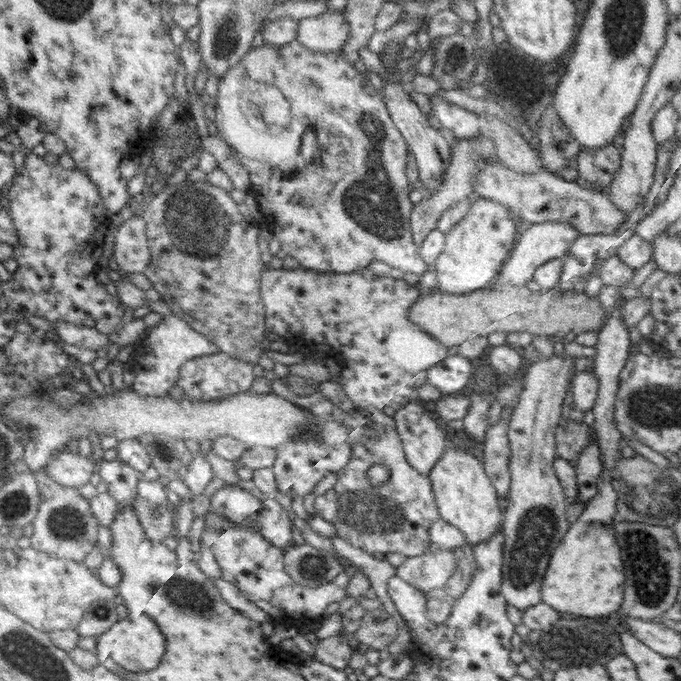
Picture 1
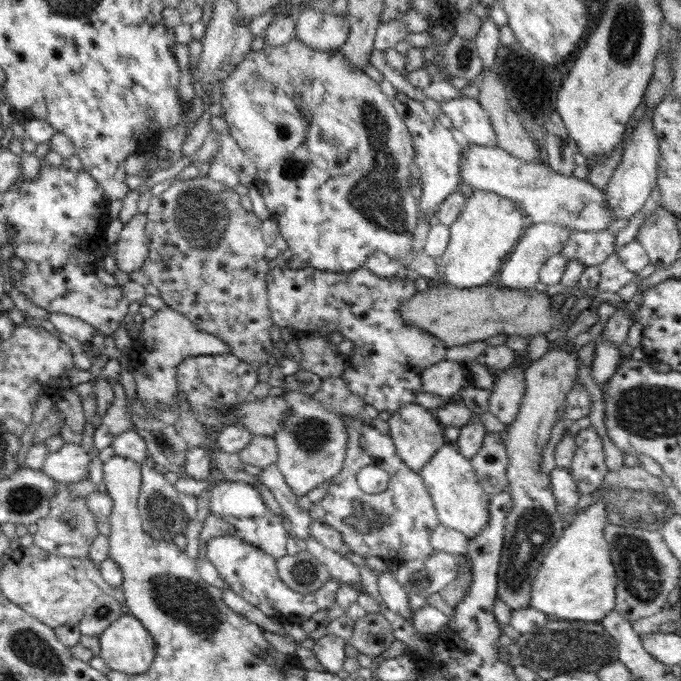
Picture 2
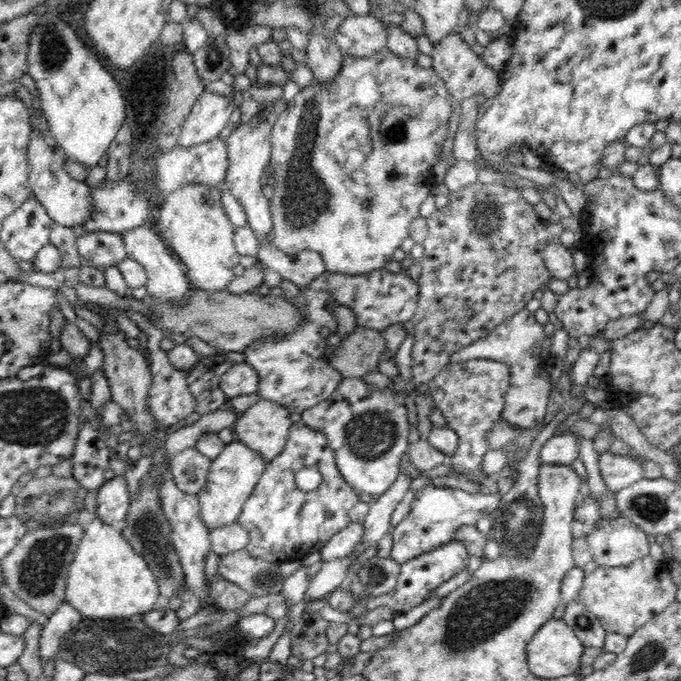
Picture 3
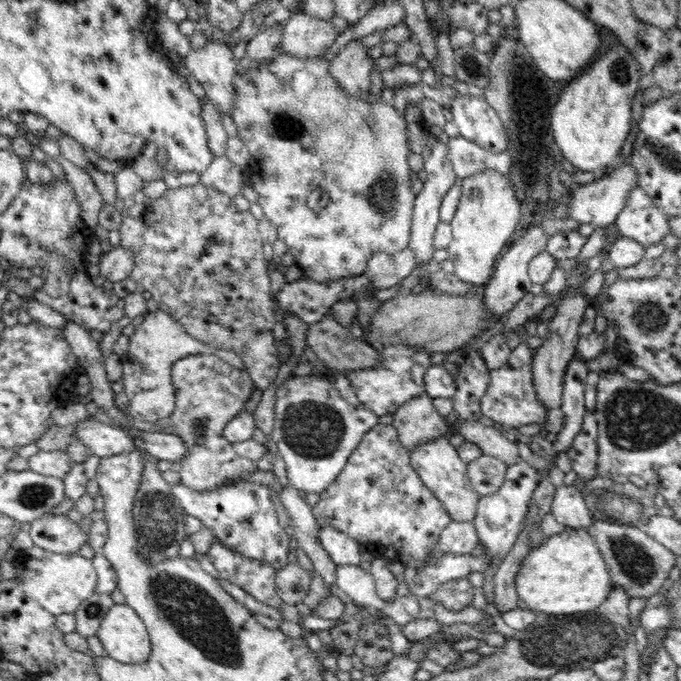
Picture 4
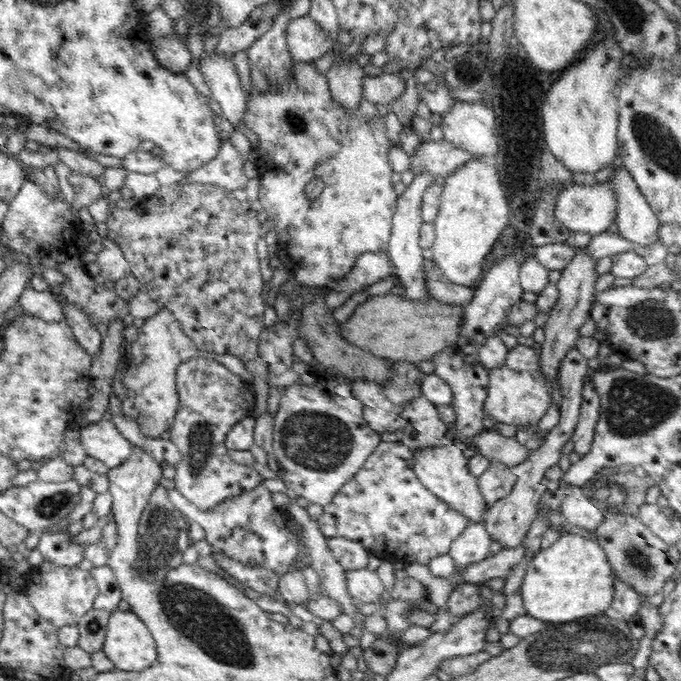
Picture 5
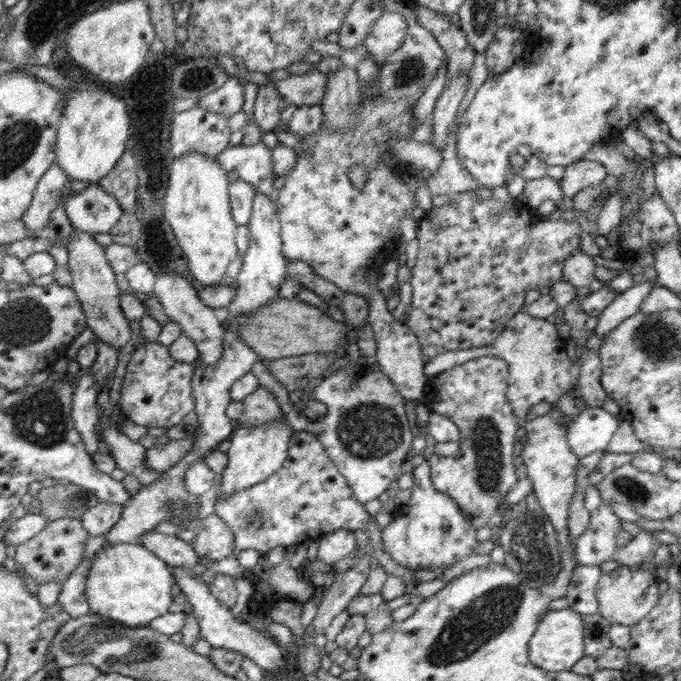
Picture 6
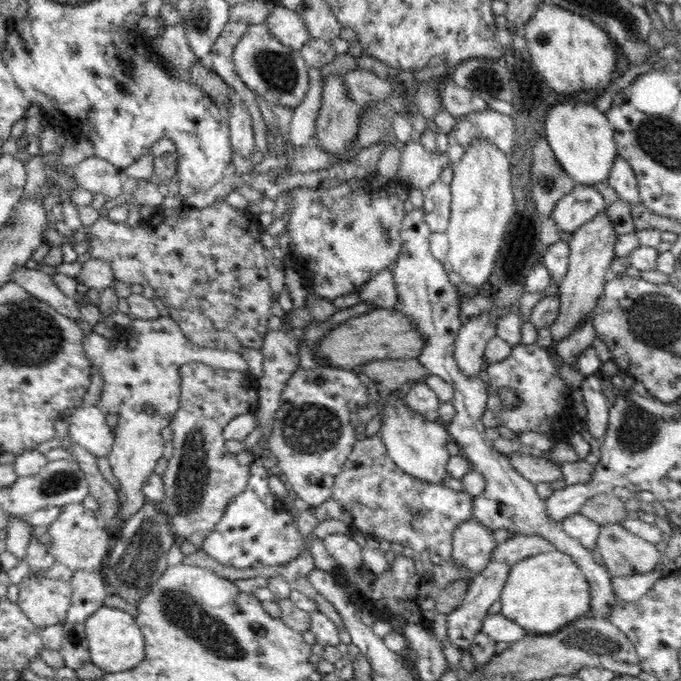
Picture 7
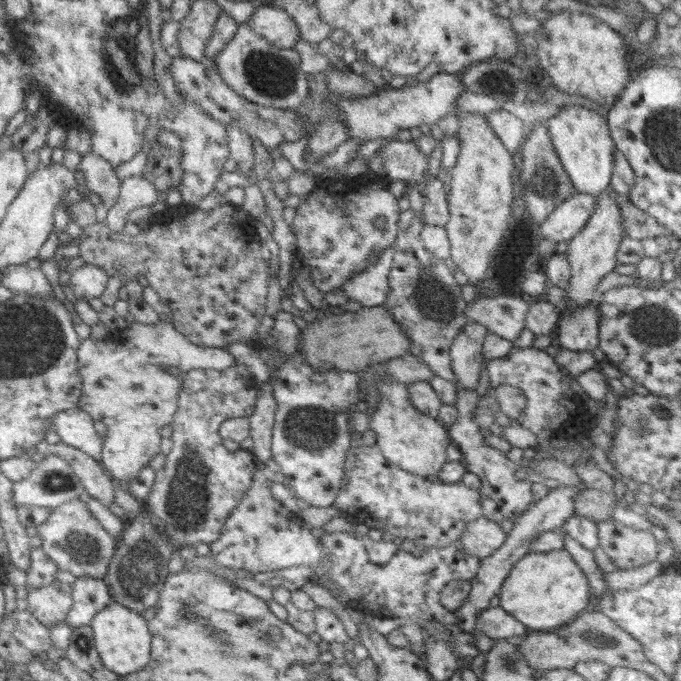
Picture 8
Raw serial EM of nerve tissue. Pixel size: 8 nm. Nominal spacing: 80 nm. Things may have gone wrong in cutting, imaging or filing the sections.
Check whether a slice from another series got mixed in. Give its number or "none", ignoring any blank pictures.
none

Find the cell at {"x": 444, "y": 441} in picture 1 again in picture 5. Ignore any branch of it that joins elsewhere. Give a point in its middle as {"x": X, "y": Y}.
{"x": 420, "y": 422}

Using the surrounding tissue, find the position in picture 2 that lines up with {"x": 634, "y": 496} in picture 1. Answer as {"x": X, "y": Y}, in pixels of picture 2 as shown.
{"x": 629, "y": 501}

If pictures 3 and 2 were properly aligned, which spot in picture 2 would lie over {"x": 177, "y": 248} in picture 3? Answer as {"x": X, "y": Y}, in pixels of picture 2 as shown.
{"x": 504, "y": 245}

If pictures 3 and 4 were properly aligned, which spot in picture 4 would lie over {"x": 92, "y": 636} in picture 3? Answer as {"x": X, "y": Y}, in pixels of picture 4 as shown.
{"x": 590, "y": 631}

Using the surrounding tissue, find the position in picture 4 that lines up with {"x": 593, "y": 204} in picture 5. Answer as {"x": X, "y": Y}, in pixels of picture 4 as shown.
{"x": 596, "y": 200}

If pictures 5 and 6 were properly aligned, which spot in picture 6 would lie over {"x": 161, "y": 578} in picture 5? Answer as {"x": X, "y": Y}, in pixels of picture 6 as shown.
{"x": 524, "y": 576}

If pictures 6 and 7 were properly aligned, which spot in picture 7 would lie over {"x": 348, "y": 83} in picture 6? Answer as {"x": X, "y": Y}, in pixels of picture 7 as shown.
{"x": 334, "y": 80}

